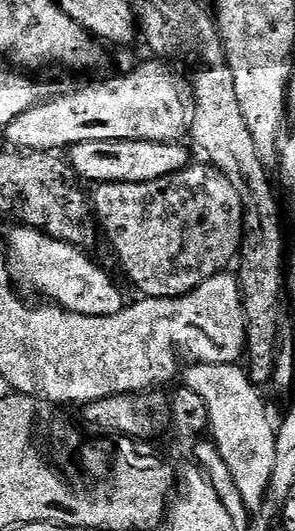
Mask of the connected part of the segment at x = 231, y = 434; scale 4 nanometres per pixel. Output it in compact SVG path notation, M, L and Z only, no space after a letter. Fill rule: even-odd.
M195 363L187 366L184 385L200 397L204 397L204 405L208 405L208 417L210 425L208 428L209 438L214 438L218 446L218 455L222 458L224 466L230 470L230 479L234 482L236 490L242 494L242 503L248 510L254 511L268 499L270 482L272 481L272 469L276 469L276 423L270 420L270 411L262 400L259 388L250 380L245 370L241 371L238 363Z

